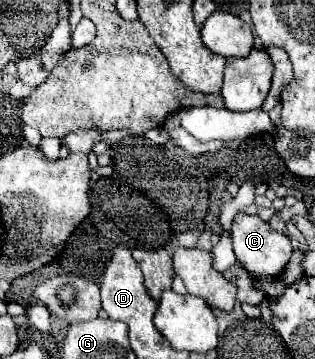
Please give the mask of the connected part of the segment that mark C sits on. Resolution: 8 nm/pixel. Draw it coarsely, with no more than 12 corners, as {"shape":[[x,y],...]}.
{"shape":[[258,215],[232,221],[236,263],[268,299],[286,285],[290,239]]}

